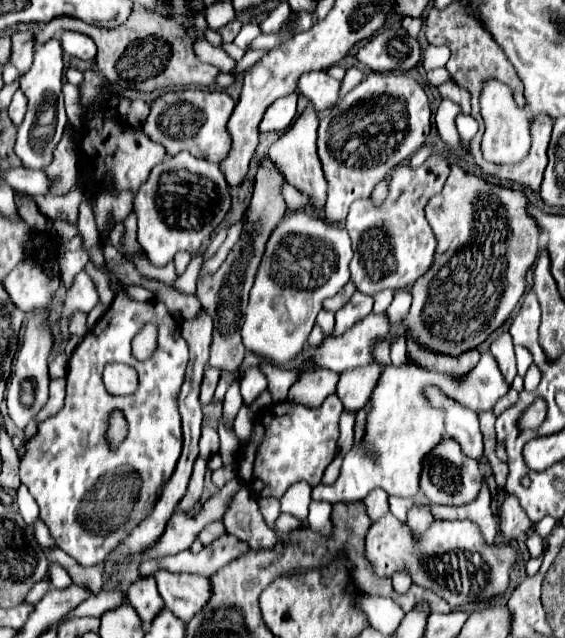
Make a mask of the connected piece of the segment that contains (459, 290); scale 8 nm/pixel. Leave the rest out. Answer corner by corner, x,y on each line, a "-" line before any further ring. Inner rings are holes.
459,166
451,168
451,174
443,190
429,198
425,206
425,218
437,238
437,254
433,266
413,284
413,304
403,318
401,328
389,330
389,340
397,336
413,338
417,344
437,354
457,356
477,348
485,338
501,326
515,310
519,298
525,292
525,274
529,264
533,266
539,254
539,228
529,218
525,206
527,196
503,186
487,184
485,180
463,172
-
477,222
491,222
483,232
477,230

